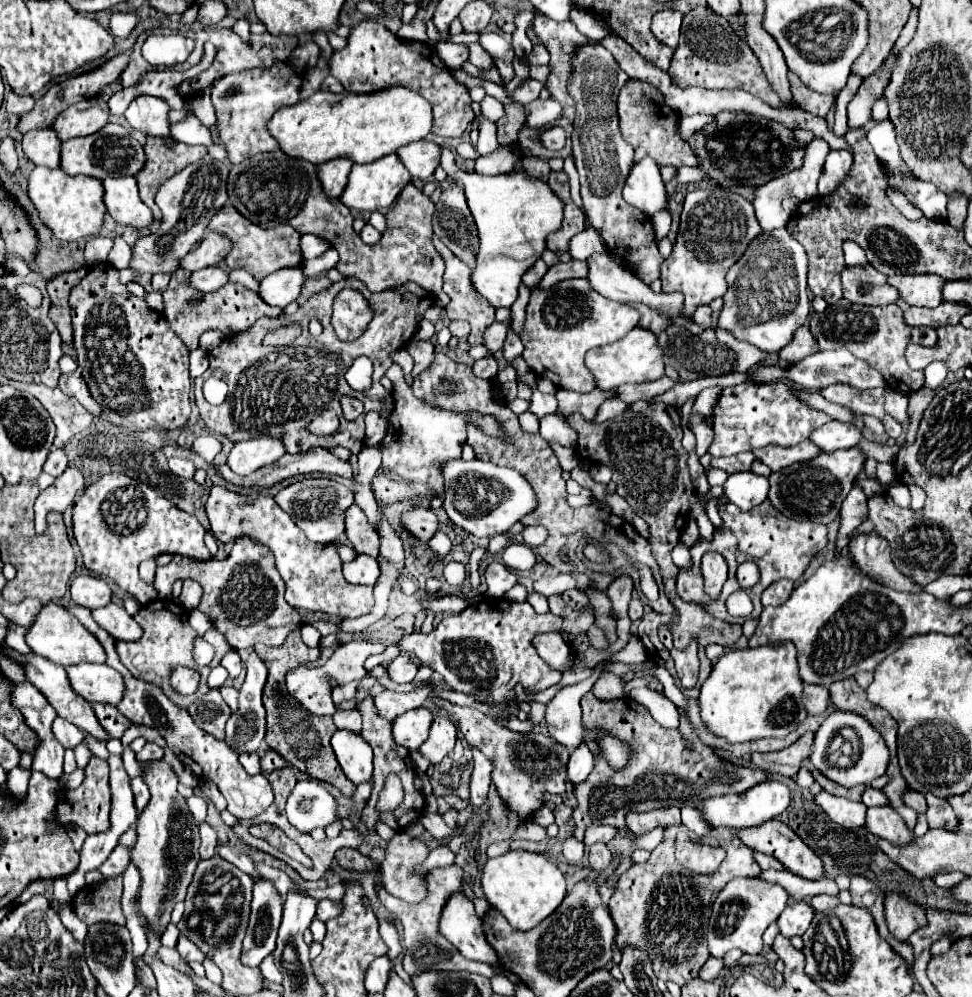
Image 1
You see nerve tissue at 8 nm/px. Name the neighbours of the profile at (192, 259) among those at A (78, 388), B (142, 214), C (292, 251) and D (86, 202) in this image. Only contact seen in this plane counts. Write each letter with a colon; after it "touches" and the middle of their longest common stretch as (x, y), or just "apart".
A: apart
B: apart
C: touches (223, 236)
D: apart

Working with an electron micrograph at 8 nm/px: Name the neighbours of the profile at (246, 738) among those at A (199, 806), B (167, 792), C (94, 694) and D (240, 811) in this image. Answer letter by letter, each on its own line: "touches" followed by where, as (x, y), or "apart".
A: apart
B: apart
C: apart
D: touches (236, 750)

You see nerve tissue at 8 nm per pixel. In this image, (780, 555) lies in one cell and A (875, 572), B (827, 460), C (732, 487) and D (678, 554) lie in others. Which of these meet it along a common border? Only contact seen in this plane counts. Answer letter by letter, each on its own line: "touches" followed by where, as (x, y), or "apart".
A: apart
B: touches (793, 518)
C: touches (746, 510)
D: touches (690, 561)

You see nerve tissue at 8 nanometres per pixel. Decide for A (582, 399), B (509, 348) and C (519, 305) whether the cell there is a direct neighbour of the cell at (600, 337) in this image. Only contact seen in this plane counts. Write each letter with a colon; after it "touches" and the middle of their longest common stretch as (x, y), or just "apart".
A: touches (577, 391)
B: touches (522, 344)
C: touches (524, 311)

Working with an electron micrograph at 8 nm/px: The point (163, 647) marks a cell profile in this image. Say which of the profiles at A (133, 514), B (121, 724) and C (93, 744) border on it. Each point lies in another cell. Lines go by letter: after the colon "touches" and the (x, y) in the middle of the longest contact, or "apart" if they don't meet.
A: touches (148, 603)
B: apart
C: apart

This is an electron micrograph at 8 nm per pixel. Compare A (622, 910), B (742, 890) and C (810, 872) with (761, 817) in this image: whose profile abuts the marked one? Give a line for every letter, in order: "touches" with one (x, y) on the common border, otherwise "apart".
A: touches (726, 827)
B: apart
C: touches (758, 824)

